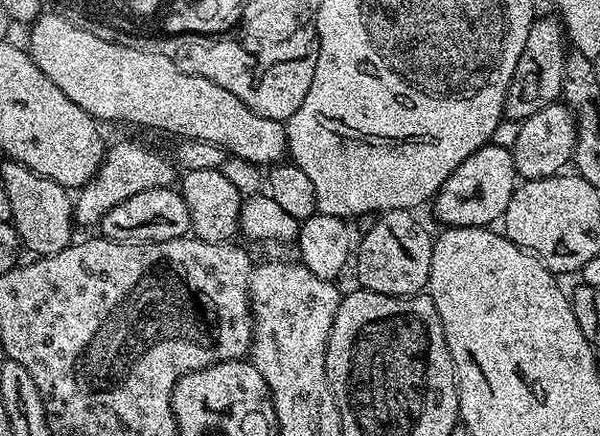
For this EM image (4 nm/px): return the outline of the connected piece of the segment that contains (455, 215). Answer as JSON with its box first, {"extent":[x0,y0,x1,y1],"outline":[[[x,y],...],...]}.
{"extent":[431,144,519,227],"outline":[[[494,144],[479,148],[467,156],[447,176],[447,180],[439,188],[437,197],[432,199],[431,207],[437,213],[437,218],[446,227],[450,226],[484,226],[494,225],[493,221],[504,219],[505,209],[513,195],[513,189],[519,185],[519,175],[515,168],[513,151],[507,147]]]}

